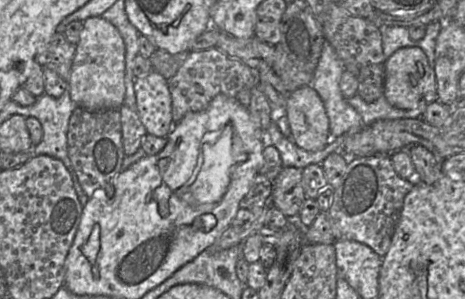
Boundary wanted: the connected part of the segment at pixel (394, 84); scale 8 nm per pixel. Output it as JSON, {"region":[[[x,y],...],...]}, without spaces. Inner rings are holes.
{"region":[[[402,47],[385,62],[384,96],[394,107],[412,109],[423,99],[429,77],[426,54],[419,47]]]}

